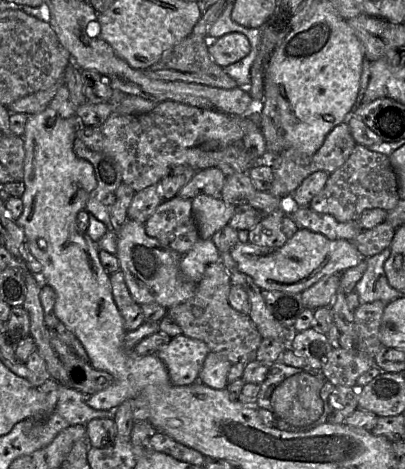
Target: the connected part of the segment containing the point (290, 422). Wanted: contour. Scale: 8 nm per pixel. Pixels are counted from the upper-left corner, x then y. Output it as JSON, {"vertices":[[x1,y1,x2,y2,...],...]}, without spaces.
{"vertices":[[276,361,269,366,268,375,260,384,256,405,271,412,280,430,309,431,327,422,328,398,333,387,320,370,288,366]]}

